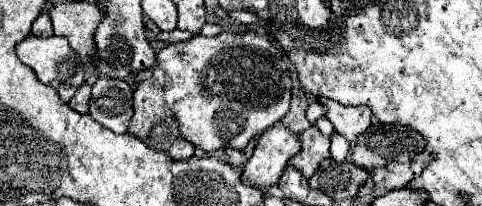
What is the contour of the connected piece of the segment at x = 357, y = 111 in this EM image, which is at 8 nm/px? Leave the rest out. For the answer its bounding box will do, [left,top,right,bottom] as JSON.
[319,98,371,144]

